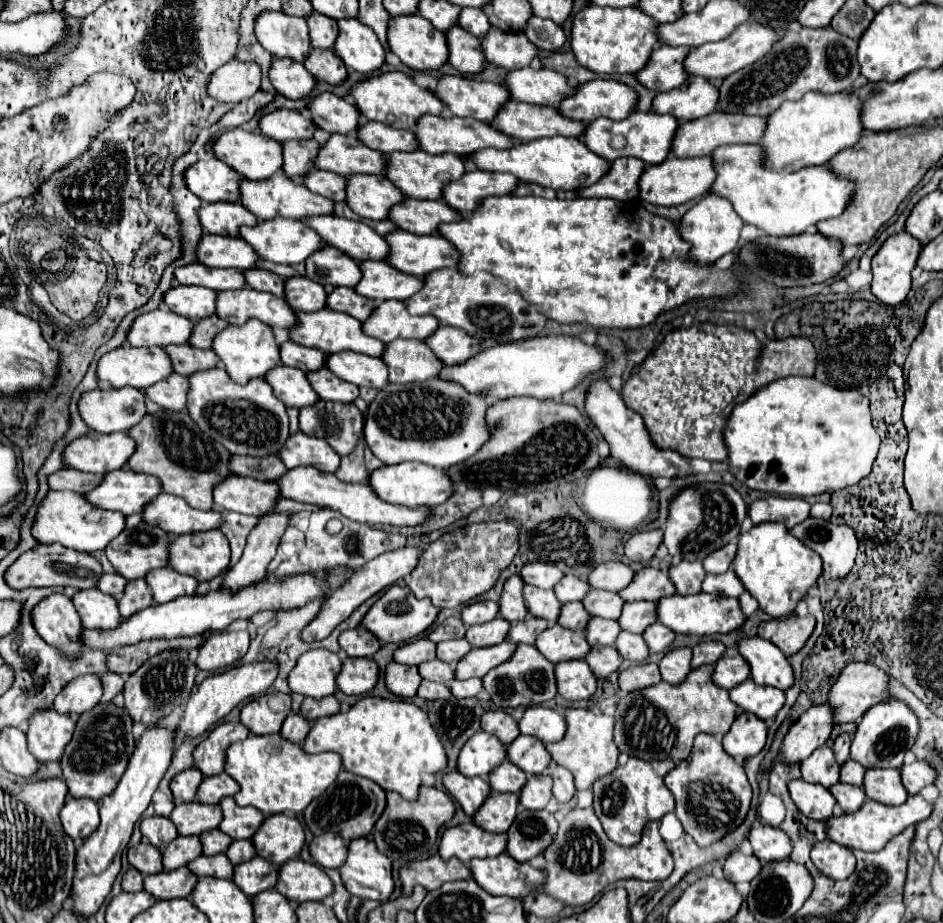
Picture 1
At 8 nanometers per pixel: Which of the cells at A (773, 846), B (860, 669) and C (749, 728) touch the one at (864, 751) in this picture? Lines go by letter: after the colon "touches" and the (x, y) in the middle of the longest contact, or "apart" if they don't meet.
A: apart
B: touches (872, 706)
C: apart

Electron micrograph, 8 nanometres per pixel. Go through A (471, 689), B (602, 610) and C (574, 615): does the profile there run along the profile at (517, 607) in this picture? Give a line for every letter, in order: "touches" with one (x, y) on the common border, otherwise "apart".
A: apart
B: apart
C: apart

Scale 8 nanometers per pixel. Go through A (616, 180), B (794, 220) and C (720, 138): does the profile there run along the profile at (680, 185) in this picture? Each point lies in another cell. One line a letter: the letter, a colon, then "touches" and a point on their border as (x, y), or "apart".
A: touches (638, 183)
B: touches (715, 172)
C: touches (690, 156)

